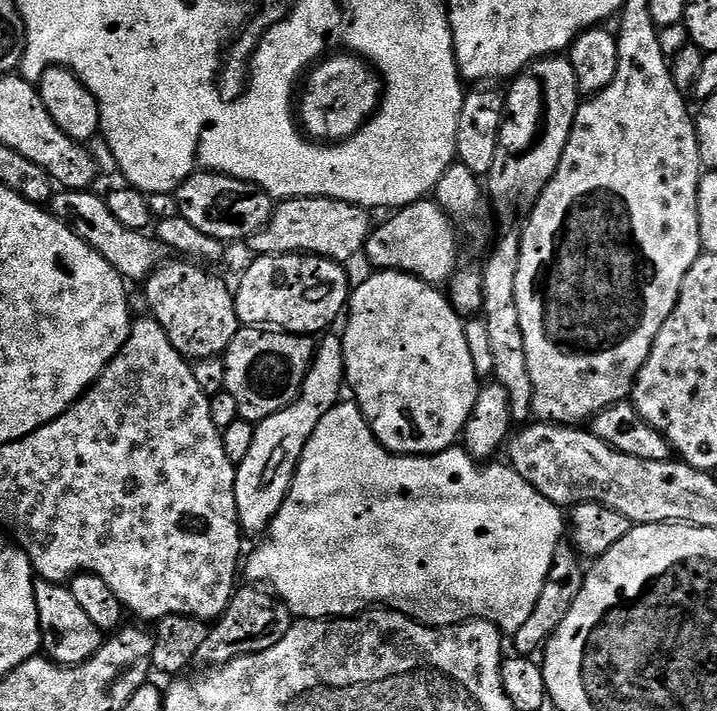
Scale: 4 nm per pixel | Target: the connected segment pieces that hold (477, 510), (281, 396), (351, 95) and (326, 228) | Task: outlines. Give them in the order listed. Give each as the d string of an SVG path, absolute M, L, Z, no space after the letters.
M355 402L335 404L326 414L326 418L318 422L314 434L306 442L306 450L296 467L288 496L261 539L265 540L249 556L247 553L246 563L242 568L243 575L245 572L250 579L257 580L252 581L257 585L269 584L280 595L279 603L285 606L293 617L301 620L331 620L355 616L373 606L387 606L394 612L401 612L409 620L415 620L418 624L429 624L431 628L463 624L465 620L485 620L499 628L501 633L515 634L526 623L526 618L534 614L534 606L538 606L538 598L552 569L554 554L562 544L566 516L556 505L542 498L542 494L538 494L538 490L527 484L507 463L496 463L481 466L460 446L448 448L436 456L397 456L394 452L387 452L376 441Z
M256 326L241 327L222 357L223 391L238 402L240 419L259 422L295 402L316 356L316 345L317 341L308 334L261 330Z
M351 54L328 59L307 75L296 108L301 131L316 142L347 140L375 115L382 95L379 77L365 61Z
M299 196L293 200L281 200L272 209L272 217L268 226L258 234L254 234L247 241L247 247L253 248L256 256L323 256L326 260L345 262L359 257L372 231L373 221L368 221L369 213L359 208L357 204L342 202L341 200L327 200L325 196Z

